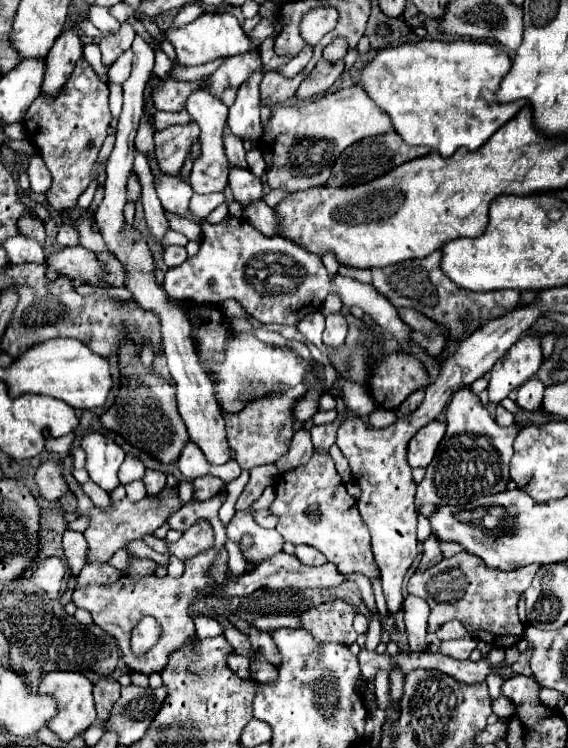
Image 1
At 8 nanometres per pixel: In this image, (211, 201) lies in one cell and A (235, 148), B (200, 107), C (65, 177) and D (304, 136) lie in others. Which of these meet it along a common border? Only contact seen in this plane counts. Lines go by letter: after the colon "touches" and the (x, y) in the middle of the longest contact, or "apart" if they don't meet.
A: apart
B: touches (208, 193)
C: apart
D: apart

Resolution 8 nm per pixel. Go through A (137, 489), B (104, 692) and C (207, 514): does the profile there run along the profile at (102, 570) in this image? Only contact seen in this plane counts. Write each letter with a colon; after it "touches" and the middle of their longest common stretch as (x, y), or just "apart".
A: apart
B: apart
C: touches (101, 584)

